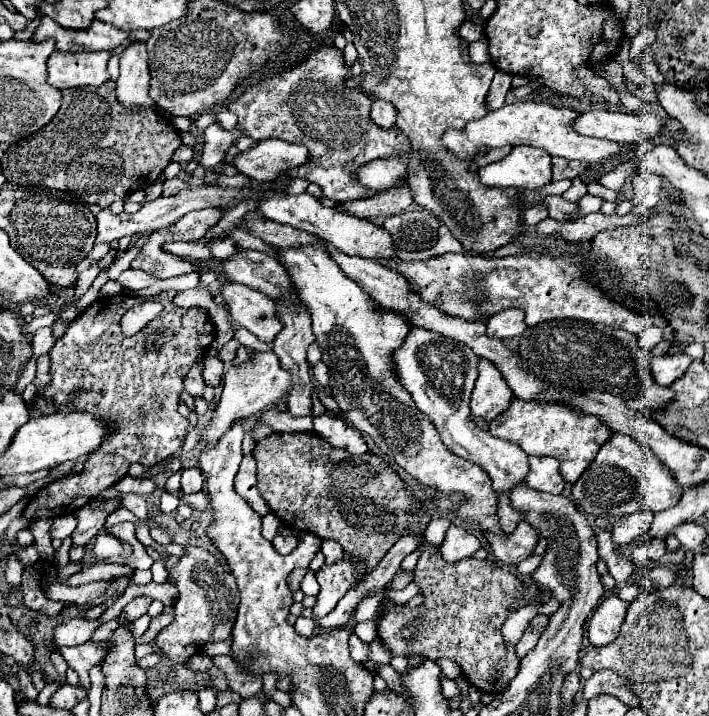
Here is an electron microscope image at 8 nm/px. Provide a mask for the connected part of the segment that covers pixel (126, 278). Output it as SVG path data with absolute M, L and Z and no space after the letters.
M129 268L129 270L125 270L125 272L117 278L117 282L119 282L123 288L139 290L139 288L147 288L147 286L153 284L155 280L153 280L153 276L145 276L145 272L141 272L141 270Z

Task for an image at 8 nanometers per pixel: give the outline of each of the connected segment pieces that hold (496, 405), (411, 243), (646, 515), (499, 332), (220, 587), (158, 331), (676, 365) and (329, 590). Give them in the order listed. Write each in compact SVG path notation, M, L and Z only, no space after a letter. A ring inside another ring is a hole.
M479 360L479 378L471 396L471 414L481 416L485 422L491 422L501 412L509 408L513 392L507 386L505 378L495 364Z
M413 210L389 216L383 222L383 228L391 234L397 248L405 252L419 252L435 246L439 220L431 212Z
M639 510L639 512L617 518L617 522L613 524L613 530L611 530L615 544L629 544L641 532L645 532L651 522L653 522L653 512L649 512L649 510Z
M509 308L505 312L499 312L497 316L491 316L485 326L487 326L487 334L491 338L497 336L501 340L509 340L509 338L521 336L521 332L527 330L525 320L523 320L523 312L519 308L517 310Z
M187 548L187 554L179 560L175 568L169 570L179 588L179 598L175 602L175 618L163 628L155 640L157 650L173 664L185 664L197 652L197 648L187 646L205 646L207 642L221 642L231 638L231 630L237 618L239 592L235 580L229 572L229 566L221 556L209 554L203 548Z
M175 290L161 292L159 296L167 296L163 312L151 320L151 328L131 338L123 336L119 320L137 304L137 296L101 296L71 322L67 334L49 352L53 380L47 388L39 390L39 396L53 398L61 412L87 410L105 420L117 420L119 432L107 436L105 444L89 454L83 472L59 478L41 488L23 512L27 522L75 514L75 510L91 502L101 490L119 482L133 462L151 468L181 450L190 424L178 413L183 378L209 348L203 336L209 336L209 340L215 338L217 328L205 310L195 306L177 308L169 298L175 296ZM141 410L145 420L139 418Z
M673 352L673 354L665 354L665 356L653 356L653 376L657 380L657 384L661 386L671 386L677 378L681 378L685 374L685 370L689 368L689 364L693 362L693 358L685 352Z
M343 558L333 566L323 566L317 572L317 582L321 586L317 594L317 602L313 606L315 618L327 616L337 602L347 594L349 588L353 588L359 580L359 564L353 558Z

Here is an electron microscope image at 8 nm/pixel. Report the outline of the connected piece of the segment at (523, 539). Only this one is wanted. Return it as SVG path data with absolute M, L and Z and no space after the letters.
M521 522L513 534L507 534L503 538L497 538L495 534L487 534L487 542L491 546L493 556L513 566L517 566L521 560L533 554L537 540L539 540L539 534L529 522Z

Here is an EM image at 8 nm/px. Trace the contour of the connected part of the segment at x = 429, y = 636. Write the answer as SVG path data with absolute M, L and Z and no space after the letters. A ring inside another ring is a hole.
M421 536L417 546L421 556L413 572L413 582L419 586L423 602L415 608L395 604L389 612L381 614L377 620L379 638L393 654L423 654L431 660L449 658L461 666L461 672L471 686L489 694L501 692L519 668L515 648L507 646L501 638L501 626L511 614L507 606L521 592L521 580L489 558L465 558L463 562L447 564L439 554L439 548L423 544L425 540ZM413 620L421 620L421 624L415 628L413 638L405 638L401 628Z

